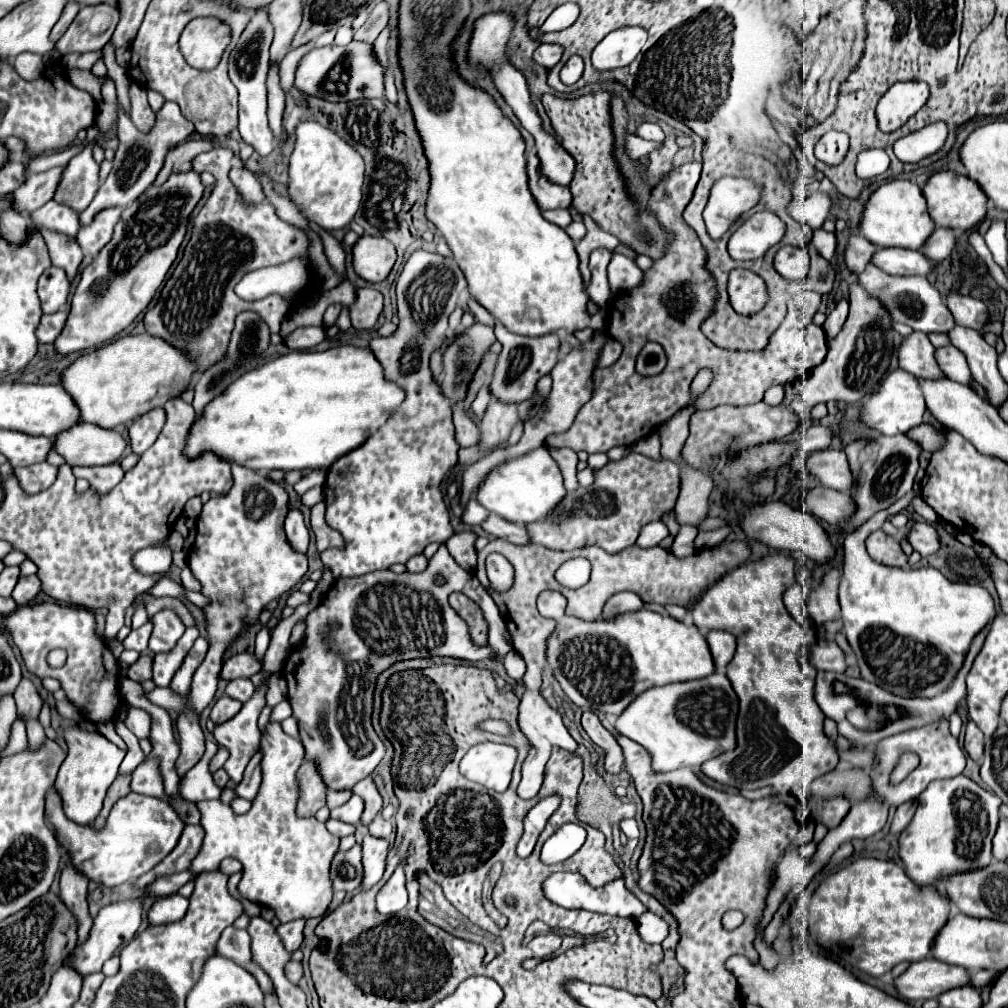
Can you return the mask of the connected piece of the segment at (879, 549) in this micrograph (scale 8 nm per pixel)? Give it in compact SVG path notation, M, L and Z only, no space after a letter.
M877 530L867 538L867 552L875 562L879 562L883 566L905 568L909 562L909 556L903 552L899 540L887 536L883 530Z

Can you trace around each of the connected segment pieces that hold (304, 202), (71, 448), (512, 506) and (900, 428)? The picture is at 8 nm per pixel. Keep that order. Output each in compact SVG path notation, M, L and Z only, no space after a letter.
M301 122L295 132L295 150L289 160L289 194L301 206L301 212L321 228L347 228L361 204L363 158L341 136L319 122Z
M75 424L71 430L61 432L55 438L55 452L59 452L71 466L105 466L115 464L125 450L125 438L111 428L99 428L97 424Z
M543 446L527 452L521 458L501 464L485 478L485 482L477 490L477 500L489 512L499 514L501 518L515 524L533 524L535 520L545 520L547 516L551 516L557 504L561 504L563 496L567 496L567 490L563 486L561 472L555 460L549 456L549 450Z
M897 368L869 396L869 400L865 402L865 408L861 412L861 422L887 436L893 436L893 434L909 432L911 428L919 426L923 422L925 412L927 412L927 404L923 400L923 392L919 392L919 380L915 376L911 376L909 372L903 372L901 368Z

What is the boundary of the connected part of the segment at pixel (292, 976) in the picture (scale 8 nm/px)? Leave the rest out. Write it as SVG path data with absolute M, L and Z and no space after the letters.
M289 960L287 966L285 966L285 976L291 980L291 982L299 982L301 976L303 976L303 966L301 962L295 962L295 960Z

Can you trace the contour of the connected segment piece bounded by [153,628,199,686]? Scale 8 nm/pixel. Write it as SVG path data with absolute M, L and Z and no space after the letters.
M187 628L185 634L179 638L179 642L175 644L175 648L171 652L155 654L155 662L153 662L153 682L157 686L169 686L171 684L173 674L183 664L187 652L191 650L191 646L193 646L193 642L197 638L199 638L199 630L197 628Z

